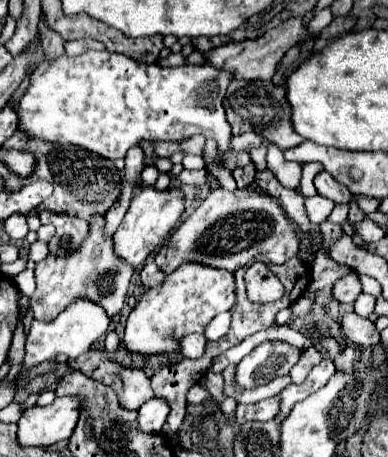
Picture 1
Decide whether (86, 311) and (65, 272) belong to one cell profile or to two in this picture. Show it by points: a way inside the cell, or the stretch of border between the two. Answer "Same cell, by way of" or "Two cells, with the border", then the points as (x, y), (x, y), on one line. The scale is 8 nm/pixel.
Two cells, with the border (47, 322), (56, 319), (59, 313), (72, 306), (77, 299), (89, 299), (89, 301), (96, 303), (96, 306), (102, 307), (107, 317), (112, 320)

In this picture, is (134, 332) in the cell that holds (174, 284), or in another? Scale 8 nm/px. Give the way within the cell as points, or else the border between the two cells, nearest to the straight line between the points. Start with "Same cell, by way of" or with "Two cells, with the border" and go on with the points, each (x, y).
Same cell, by way of (152, 307)

